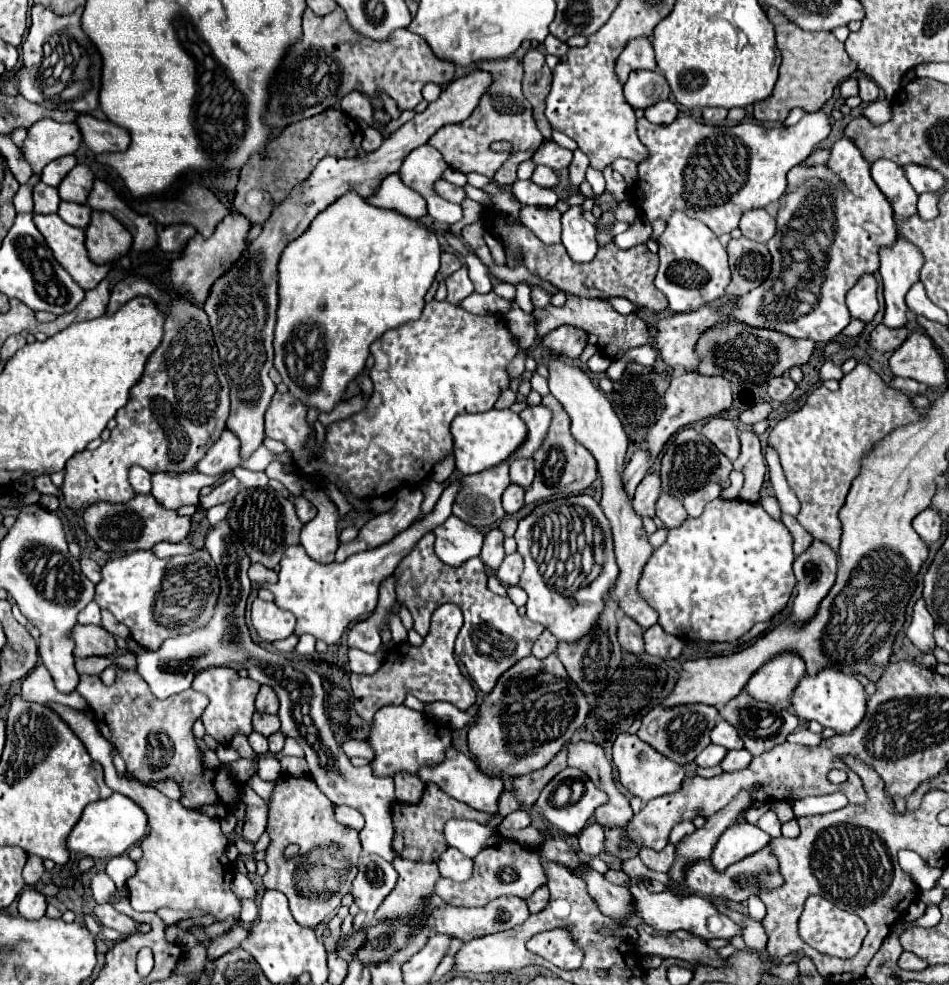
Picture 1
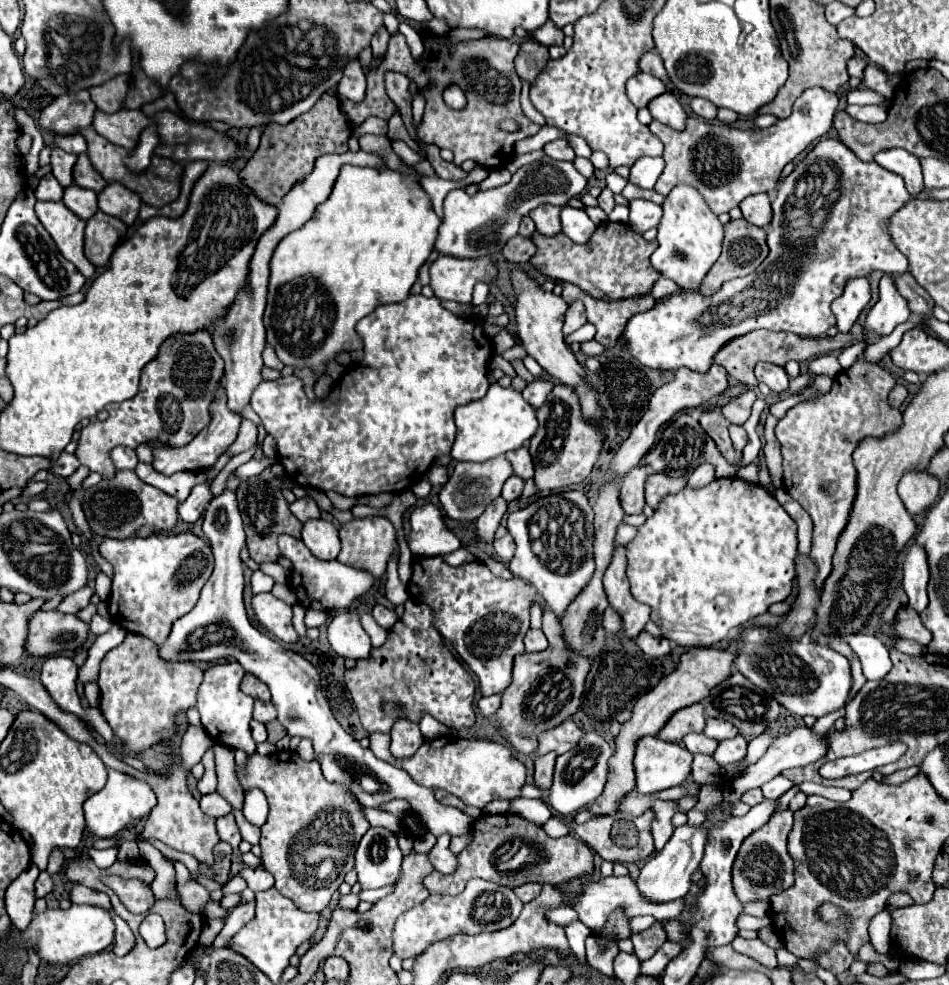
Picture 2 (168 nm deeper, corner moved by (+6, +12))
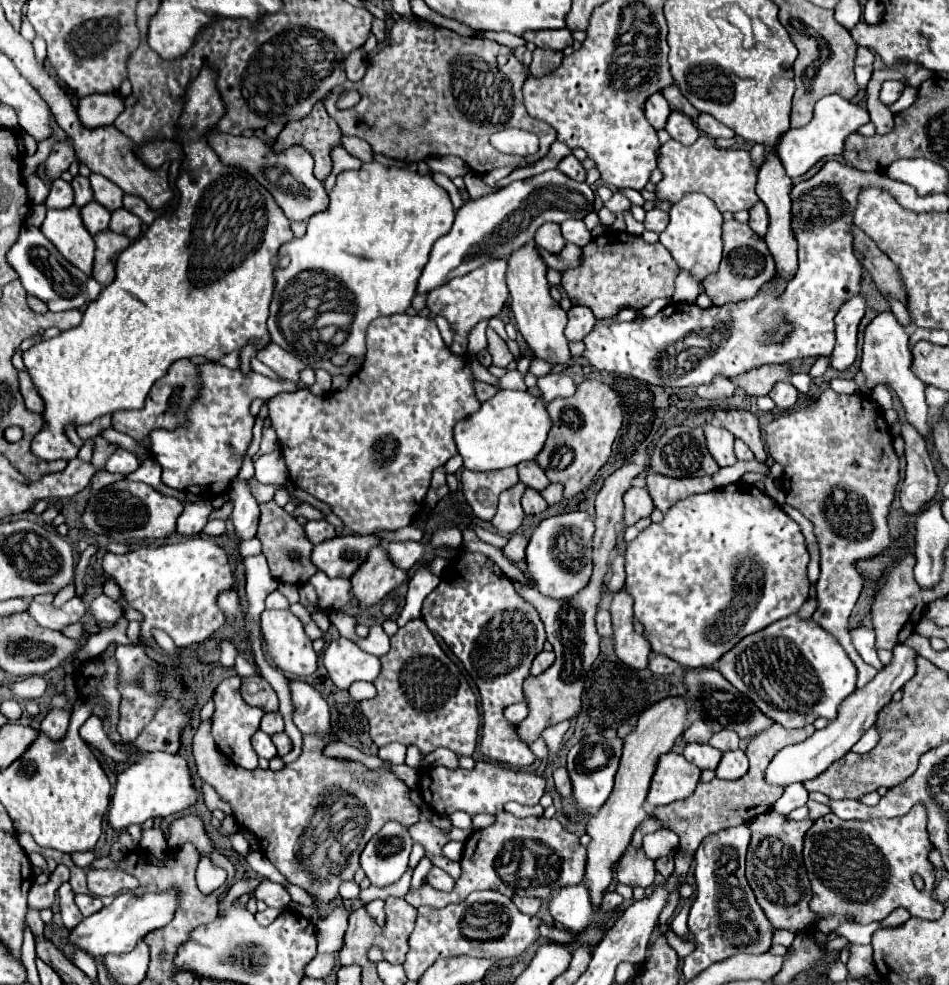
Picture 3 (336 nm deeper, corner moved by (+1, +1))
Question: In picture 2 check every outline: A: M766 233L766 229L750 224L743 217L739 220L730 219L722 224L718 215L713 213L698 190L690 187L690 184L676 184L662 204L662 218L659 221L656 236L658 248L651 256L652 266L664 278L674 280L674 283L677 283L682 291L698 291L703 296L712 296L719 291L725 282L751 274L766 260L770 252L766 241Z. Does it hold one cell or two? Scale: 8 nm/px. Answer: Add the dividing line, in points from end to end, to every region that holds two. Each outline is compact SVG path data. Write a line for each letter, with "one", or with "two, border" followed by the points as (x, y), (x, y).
A: two, border (724, 224), (721, 251), (700, 281), (699, 290)

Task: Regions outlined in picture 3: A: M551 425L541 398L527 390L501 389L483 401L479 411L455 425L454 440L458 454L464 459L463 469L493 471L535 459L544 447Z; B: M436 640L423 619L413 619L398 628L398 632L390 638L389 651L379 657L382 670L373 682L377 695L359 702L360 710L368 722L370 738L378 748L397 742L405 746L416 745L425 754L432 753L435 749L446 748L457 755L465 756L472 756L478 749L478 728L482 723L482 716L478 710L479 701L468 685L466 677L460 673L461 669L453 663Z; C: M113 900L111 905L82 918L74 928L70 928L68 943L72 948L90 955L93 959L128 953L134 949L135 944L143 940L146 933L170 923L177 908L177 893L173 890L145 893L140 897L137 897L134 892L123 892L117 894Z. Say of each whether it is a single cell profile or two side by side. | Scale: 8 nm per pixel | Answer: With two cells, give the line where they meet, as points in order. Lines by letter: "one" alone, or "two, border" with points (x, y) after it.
A: one
B: one
C: one

